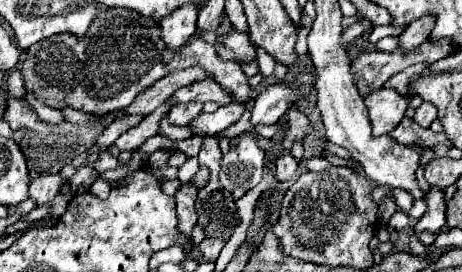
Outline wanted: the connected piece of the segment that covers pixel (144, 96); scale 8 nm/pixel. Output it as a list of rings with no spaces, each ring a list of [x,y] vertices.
[[[191,66],[185,70],[175,70],[169,76],[157,80],[157,84],[149,86],[145,92],[141,92],[137,96],[137,100],[133,100],[133,104],[127,108],[129,114],[151,114],[157,106],[161,106],[173,92],[177,92],[183,86],[189,86],[193,82],[201,82],[211,78],[201,66]]]

